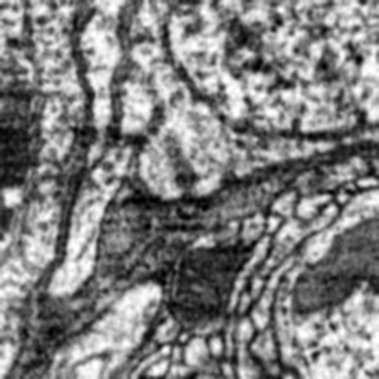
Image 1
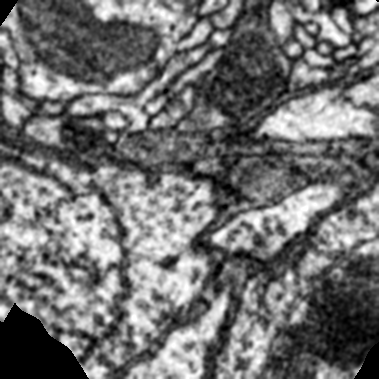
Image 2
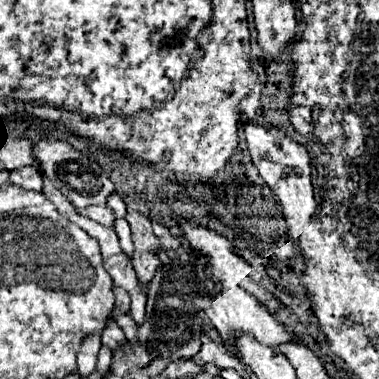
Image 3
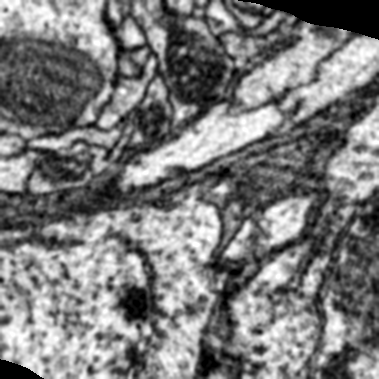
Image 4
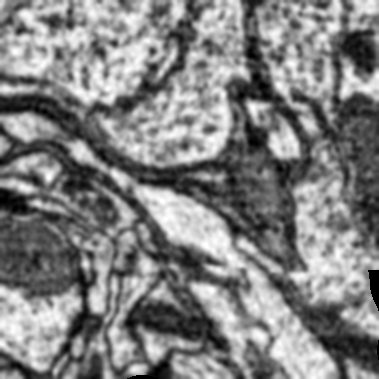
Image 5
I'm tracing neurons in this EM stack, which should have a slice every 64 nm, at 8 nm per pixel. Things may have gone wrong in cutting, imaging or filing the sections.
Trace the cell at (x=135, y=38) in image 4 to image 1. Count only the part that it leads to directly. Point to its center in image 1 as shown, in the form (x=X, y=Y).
(x=264, y=350)

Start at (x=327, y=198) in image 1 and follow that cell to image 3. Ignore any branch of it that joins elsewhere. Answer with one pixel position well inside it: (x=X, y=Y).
(x=102, y=215)

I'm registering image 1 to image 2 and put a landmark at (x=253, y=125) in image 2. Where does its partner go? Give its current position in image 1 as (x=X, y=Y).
(x=169, y=264)

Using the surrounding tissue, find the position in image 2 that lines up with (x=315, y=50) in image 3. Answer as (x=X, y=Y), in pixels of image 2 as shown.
(x=227, y=362)

